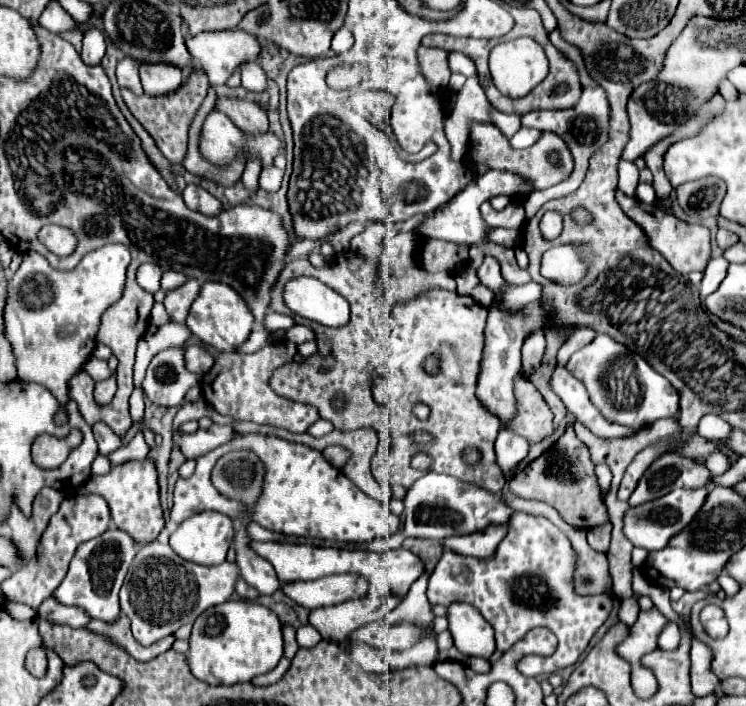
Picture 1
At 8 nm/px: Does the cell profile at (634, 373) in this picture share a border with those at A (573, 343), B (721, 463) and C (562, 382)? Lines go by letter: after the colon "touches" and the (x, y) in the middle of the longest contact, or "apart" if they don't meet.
A: touches (580, 349)
B: apart
C: touches (595, 404)

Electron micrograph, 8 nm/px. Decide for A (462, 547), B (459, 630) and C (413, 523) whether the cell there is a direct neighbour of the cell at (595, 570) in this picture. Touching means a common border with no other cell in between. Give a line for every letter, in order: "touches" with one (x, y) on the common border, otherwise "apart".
A: touches (475, 556)
B: touches (481, 615)
C: touches (510, 519)

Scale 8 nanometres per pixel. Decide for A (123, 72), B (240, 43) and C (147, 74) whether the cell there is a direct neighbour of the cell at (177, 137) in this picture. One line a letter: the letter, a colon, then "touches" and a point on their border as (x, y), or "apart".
A: touches (132, 91)
B: touches (202, 67)
C: touches (165, 92)

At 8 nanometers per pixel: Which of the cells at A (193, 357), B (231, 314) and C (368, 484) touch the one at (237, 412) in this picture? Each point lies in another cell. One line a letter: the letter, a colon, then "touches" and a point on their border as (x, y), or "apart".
A: touches (211, 366)
B: touches (225, 353)
C: touches (271, 425)

